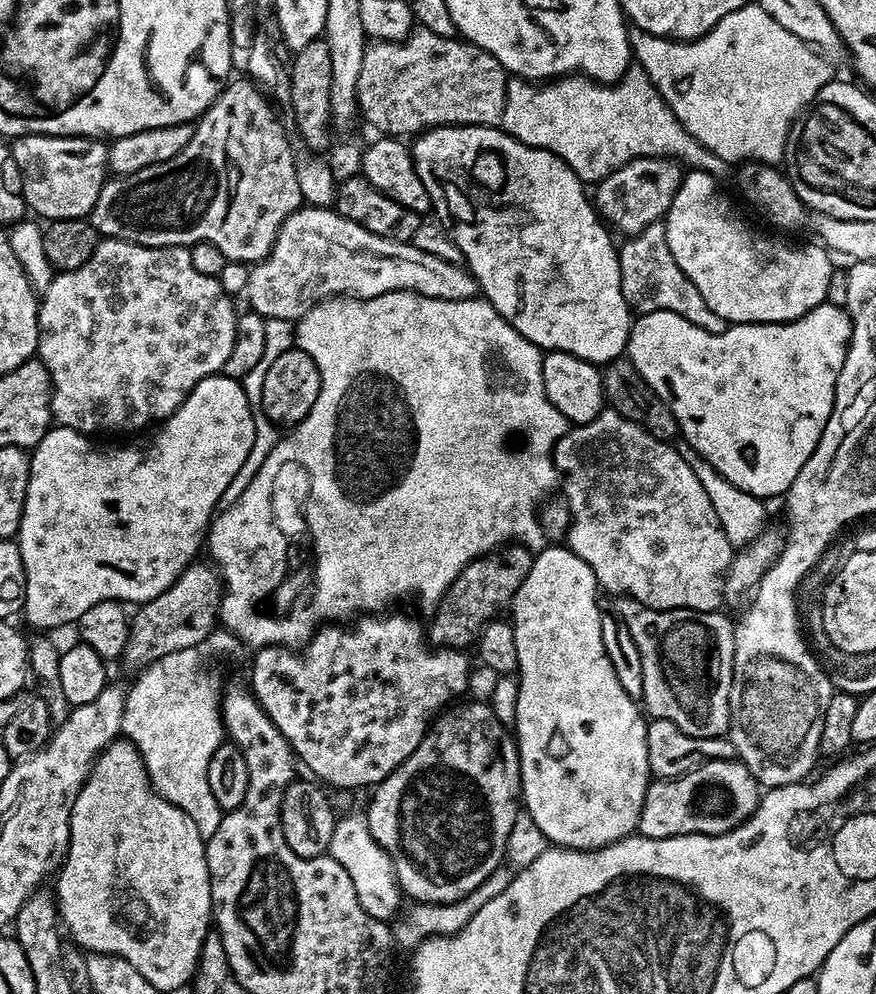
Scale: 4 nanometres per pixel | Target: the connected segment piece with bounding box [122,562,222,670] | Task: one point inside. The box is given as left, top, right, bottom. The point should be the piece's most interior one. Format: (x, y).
(183, 616)

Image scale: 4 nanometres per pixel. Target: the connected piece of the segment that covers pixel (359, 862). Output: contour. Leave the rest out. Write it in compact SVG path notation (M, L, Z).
M363 815L348 816L345 820L344 817L337 819L334 838L330 838L327 855L335 858L342 870L350 874L350 882L354 882L354 890L358 894L358 902L362 902L362 910L379 920L391 921L391 916L399 910L400 900L402 901L400 884L396 880L391 858L386 850L382 850L382 846L378 846L378 842L374 842L367 819Z

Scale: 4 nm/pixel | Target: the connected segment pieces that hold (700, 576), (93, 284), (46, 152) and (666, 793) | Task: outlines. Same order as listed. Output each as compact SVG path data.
M611 410L600 412L598 418L590 422L569 427L552 452L556 471L562 477L562 495L568 499L572 515L566 544L574 554L578 554L578 558L582 558L582 562L590 566L590 570L594 570L597 585L603 591L604 588L608 591L605 593L615 594L617 597L628 596L631 600L642 602L647 608L689 608L695 612L715 612L724 600L724 578L732 565L734 549L718 522L718 514L714 514L714 502L710 502L710 494L706 494L702 482L698 482L698 474L694 474L694 470L688 465L683 451L675 452L672 447L669 441L654 438L649 432L642 430L642 426Z
M104 238L85 264L78 266L72 272L55 273L53 281L39 301L40 346L38 358L46 366L52 383L52 418L61 428L72 428L75 432L93 434L92 432L136 432L147 424L163 422L182 406L182 402L207 376L214 376L224 371L226 358L230 358L230 349L234 346L234 330L238 308L232 305L230 297L224 293L224 288L212 276L196 269L187 247L151 248L125 240Z
M33 134L18 136L10 144L10 160L20 171L20 180L24 183L22 195L29 209L37 212L39 219L51 222L64 219L80 219L91 217L94 206L98 202L98 194L104 188L110 176L108 167L108 144L103 139L91 136L45 136Z
M739 759L711 760L675 780L653 779L640 815L639 835L646 838L674 838L686 834L720 836L746 822L760 805L761 785Z

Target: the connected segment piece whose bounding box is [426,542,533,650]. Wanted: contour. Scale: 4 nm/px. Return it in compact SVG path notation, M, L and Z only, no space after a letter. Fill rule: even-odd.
M513 542L471 560L444 593L444 599L435 611L436 617L433 618L432 625L427 625L427 639L442 648L471 649L471 644L473 647L479 641L480 631L491 620L511 609L512 599L516 597L518 586L530 570L532 558L533 553L529 549Z

